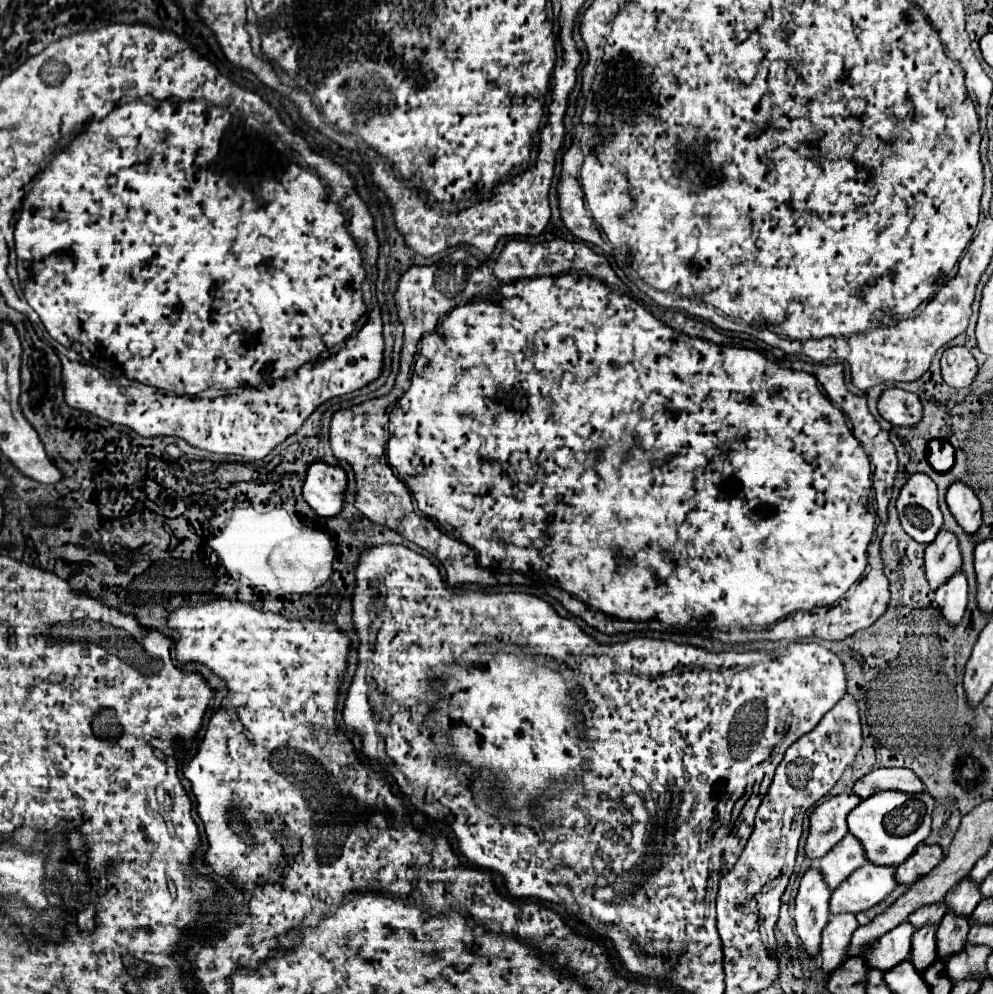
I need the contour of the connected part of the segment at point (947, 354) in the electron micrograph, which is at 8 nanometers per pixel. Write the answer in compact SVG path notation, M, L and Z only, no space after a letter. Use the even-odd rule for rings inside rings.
M949 347L943 351L941 373L949 387L969 387L977 377L977 361L965 347Z

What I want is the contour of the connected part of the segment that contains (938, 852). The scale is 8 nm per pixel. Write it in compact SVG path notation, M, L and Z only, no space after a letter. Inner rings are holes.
M919 845L913 851L913 855L895 869L895 879L897 879L897 883L911 885L913 881L927 875L941 859L943 859L943 849L941 847Z

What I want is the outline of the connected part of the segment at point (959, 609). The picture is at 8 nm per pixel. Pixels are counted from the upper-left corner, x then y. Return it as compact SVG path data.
M961 571L935 591L935 603L949 627L957 627L957 623L961 623L967 605L967 579Z

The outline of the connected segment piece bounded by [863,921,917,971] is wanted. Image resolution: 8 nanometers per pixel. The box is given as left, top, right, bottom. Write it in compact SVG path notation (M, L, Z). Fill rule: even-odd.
M905 921L905 923L899 923L897 929L891 929L889 933L885 933L863 955L865 961L869 963L869 967L889 971L895 965L899 965L901 961L905 961L911 953L911 937L915 931L917 929L909 921Z

